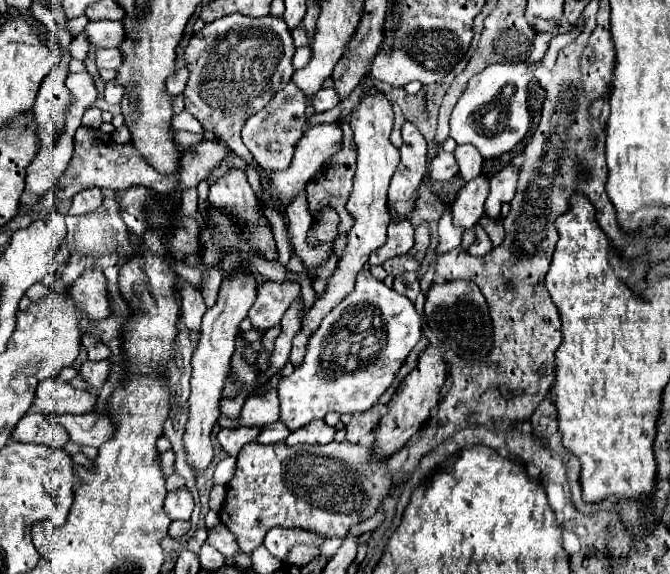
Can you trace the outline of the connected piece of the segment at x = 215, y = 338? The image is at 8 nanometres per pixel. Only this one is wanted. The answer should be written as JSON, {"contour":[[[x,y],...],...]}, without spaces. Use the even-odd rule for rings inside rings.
{"contour":[[[231,274],[229,278],[223,278],[219,298],[213,308],[207,310],[203,316],[203,330],[197,344],[197,350],[193,354],[193,376],[191,376],[191,398],[189,398],[189,420],[185,430],[185,448],[187,448],[187,462],[195,468],[195,472],[203,472],[213,458],[213,446],[211,446],[211,428],[215,426],[221,410],[221,394],[227,380],[227,374],[231,370],[231,354],[235,350],[235,338],[239,334],[239,324],[247,316],[249,308],[255,302],[257,292],[257,280],[251,274]]]}

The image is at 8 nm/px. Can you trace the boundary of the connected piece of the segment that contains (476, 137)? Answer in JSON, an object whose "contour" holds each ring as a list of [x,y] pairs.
{"contour":[[[491,64],[481,74],[475,74],[459,98],[451,114],[451,138],[457,144],[475,146],[483,158],[497,158],[517,142],[529,130],[529,110],[527,110],[527,84],[535,64]]]}

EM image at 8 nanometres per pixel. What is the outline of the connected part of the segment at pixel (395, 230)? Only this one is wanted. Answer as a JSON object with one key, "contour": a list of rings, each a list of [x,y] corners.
{"contour":[[[409,218],[405,220],[391,220],[391,226],[389,226],[389,234],[387,234],[387,242],[383,248],[379,248],[377,252],[371,254],[369,258],[369,264],[371,266],[377,266],[377,264],[383,264],[385,260],[393,258],[393,256],[401,256],[401,254],[407,254],[409,248],[413,248],[415,240],[415,230],[409,222]]]}

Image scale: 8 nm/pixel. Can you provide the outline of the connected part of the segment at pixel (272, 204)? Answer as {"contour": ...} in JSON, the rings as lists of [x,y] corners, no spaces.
{"contour":[[[319,124],[319,126],[311,126],[305,130],[303,138],[295,144],[295,154],[291,160],[291,166],[287,170],[263,170],[259,166],[259,178],[261,178],[261,188],[263,188],[263,198],[259,200],[259,214],[265,218],[265,208],[275,210],[277,214],[285,214],[285,206],[291,204],[291,198],[295,198],[295,194],[299,194],[299,190],[305,188],[305,184],[321,170],[321,166],[335,154],[341,150],[341,138],[343,132],[339,128],[339,124]]]}

